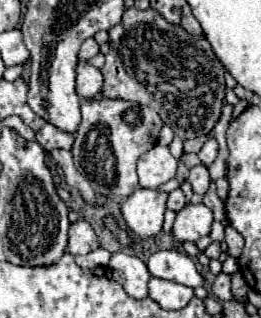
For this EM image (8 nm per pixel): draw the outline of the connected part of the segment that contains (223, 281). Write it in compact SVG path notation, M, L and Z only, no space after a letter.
M225 273L217 275L215 281L213 281L211 291L213 291L213 295L215 295L217 299L221 299L221 301L229 301L229 299L231 299L231 277L225 275Z

